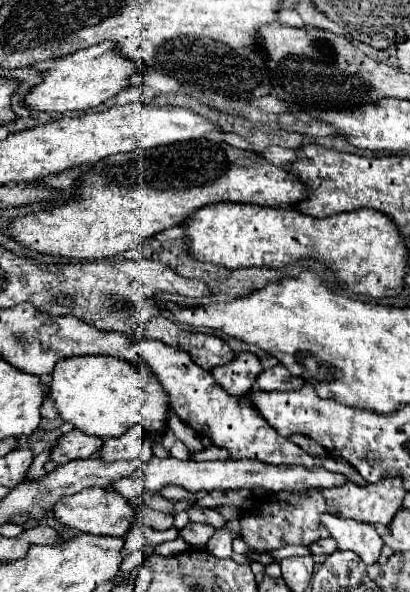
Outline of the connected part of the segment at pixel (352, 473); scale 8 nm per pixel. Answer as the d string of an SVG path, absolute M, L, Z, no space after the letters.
M329 456L323 460L323 466L331 472L343 474L348 481L355 484L361 486L367 484L357 470L341 458L337 459Z

